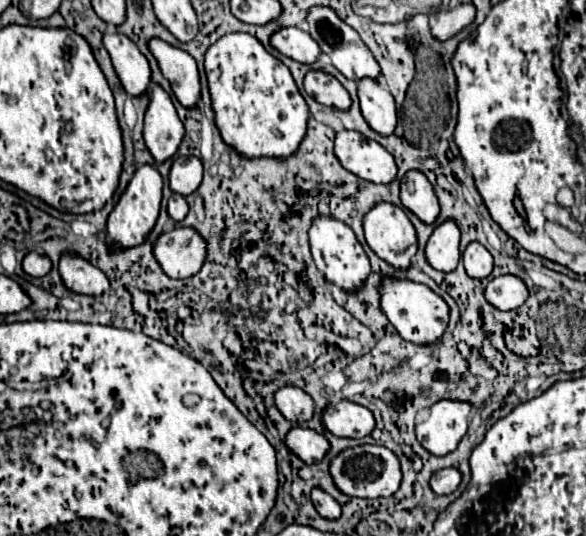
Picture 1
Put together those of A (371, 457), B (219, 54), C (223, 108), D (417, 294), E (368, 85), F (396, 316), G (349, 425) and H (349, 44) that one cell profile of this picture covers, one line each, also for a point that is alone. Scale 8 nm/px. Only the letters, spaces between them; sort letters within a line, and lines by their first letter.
A
B C
D F
E
G
H

